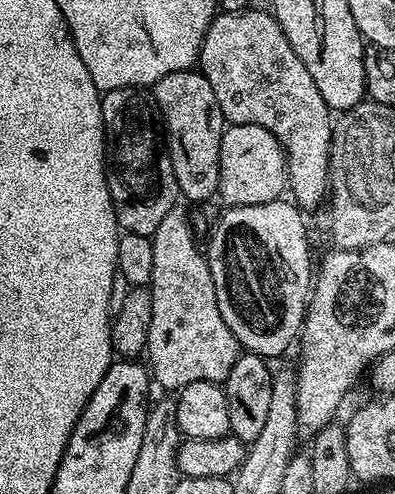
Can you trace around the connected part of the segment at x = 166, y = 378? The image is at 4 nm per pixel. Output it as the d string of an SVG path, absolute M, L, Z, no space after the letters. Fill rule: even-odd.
M176 204L176 206L169 212L165 212L161 224L157 224L157 228L155 229L154 234L151 235L150 240L153 244L153 276L151 277L151 284L149 287L151 291L151 299L153 300L153 320L149 320L149 340L147 341L147 348L145 351L145 358L149 363L150 377L154 379L154 381L156 378L156 380L167 389L164 390L167 392L178 392L182 390L183 387L193 384L194 382L226 383L229 372L233 368L233 364L239 359L241 347L239 342L233 336L233 332L229 332L229 324L225 324L225 319L221 317L221 308L217 308L217 292L213 288L213 276L209 272L207 255L197 245L195 237L193 236L191 216L188 207L183 204Z

